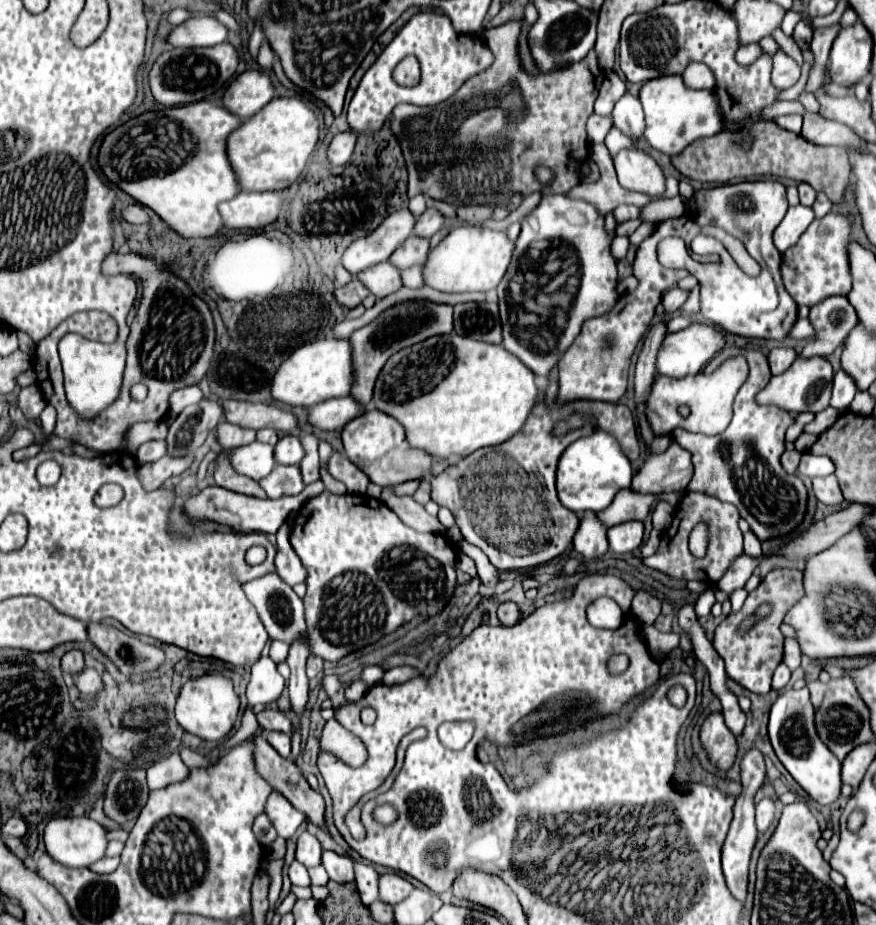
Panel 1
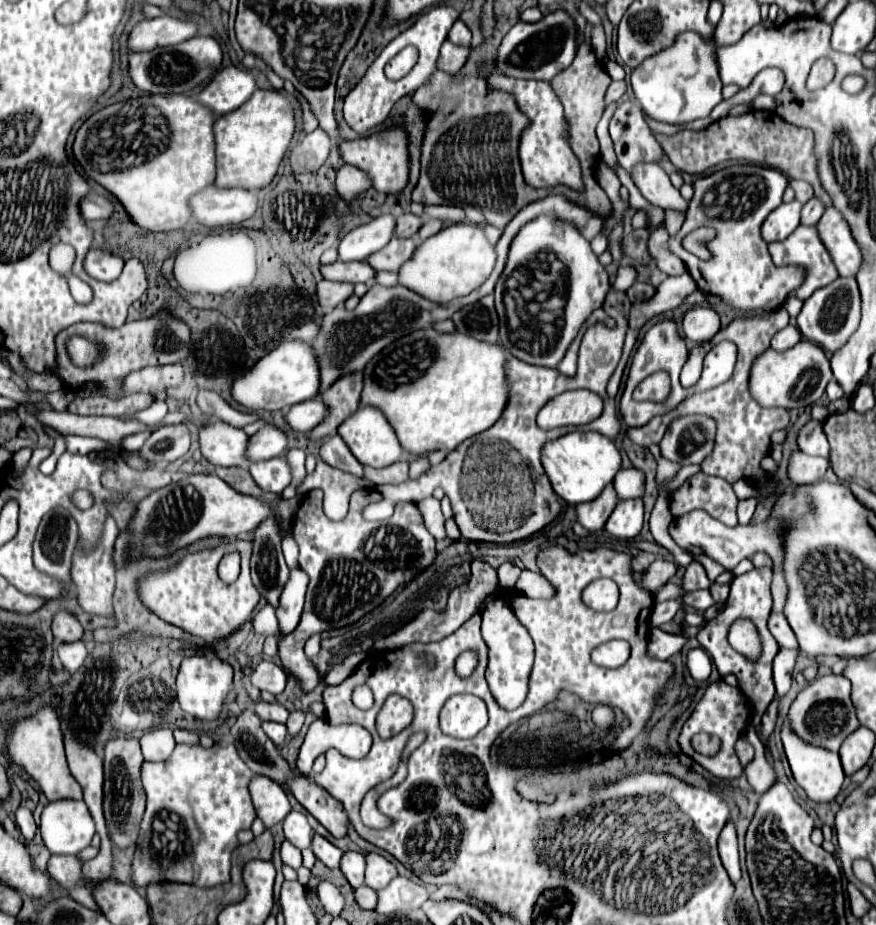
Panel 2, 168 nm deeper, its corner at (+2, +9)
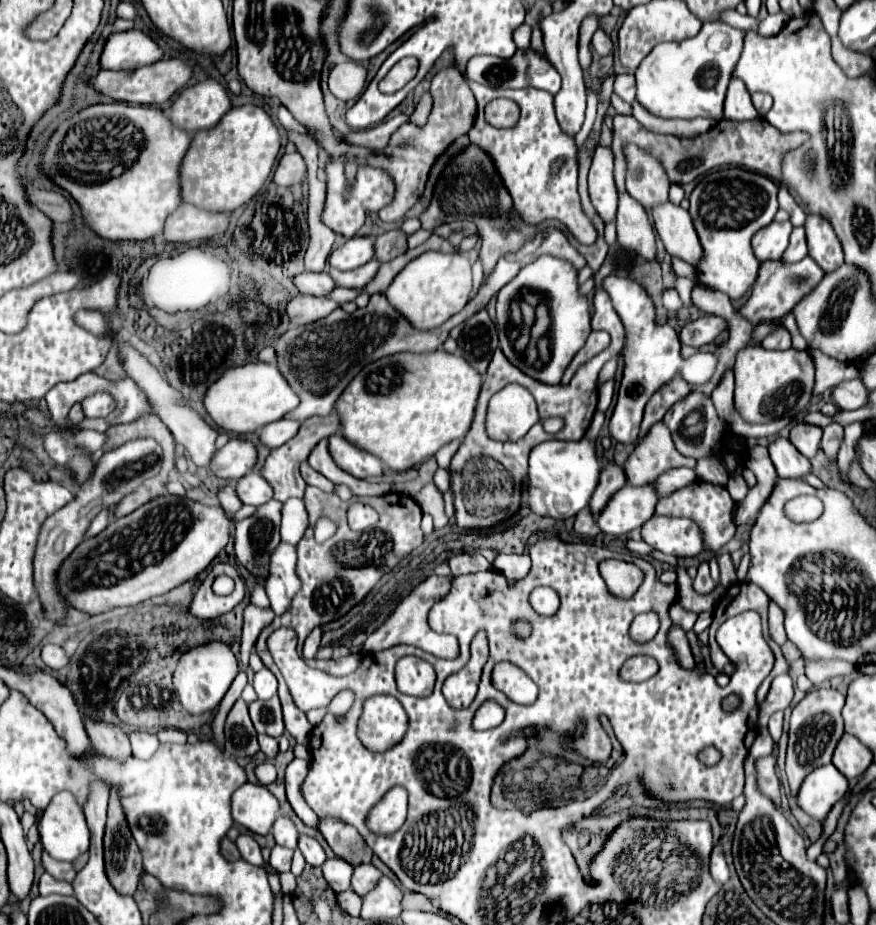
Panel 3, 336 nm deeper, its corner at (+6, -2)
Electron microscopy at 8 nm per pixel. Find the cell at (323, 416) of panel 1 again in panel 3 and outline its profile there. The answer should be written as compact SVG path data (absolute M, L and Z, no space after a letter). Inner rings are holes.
M282 418L260 430L260 442L270 448L278 448L278 446L286 444L290 438L294 438L298 434L298 430L300 430L300 422Z

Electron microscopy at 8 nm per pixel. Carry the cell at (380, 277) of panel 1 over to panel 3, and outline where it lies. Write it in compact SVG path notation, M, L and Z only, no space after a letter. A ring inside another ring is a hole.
M302 272L294 278L294 284L302 294L310 296L328 296L336 288L336 282L328 272Z

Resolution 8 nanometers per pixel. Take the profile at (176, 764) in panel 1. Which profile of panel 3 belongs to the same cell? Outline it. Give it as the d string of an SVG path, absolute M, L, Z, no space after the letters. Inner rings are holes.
M130 732L128 736L132 742L132 754L140 760L152 758L160 748L160 740L150 732Z

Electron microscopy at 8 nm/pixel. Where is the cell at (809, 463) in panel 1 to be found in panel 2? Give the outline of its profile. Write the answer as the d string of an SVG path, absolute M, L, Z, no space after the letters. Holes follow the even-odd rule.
M810 419L798 433L798 447L808 453L808 455L820 455L828 457L830 455L830 445L826 441L822 423L816 419Z

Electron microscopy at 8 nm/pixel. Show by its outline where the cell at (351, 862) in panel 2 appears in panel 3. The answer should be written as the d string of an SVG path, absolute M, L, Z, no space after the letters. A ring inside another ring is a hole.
M342 858L326 860L326 864L322 866L322 872L324 872L326 882L334 888L334 892L350 890L350 880L352 880L352 874L354 874L354 866L348 864L346 860L342 860Z

